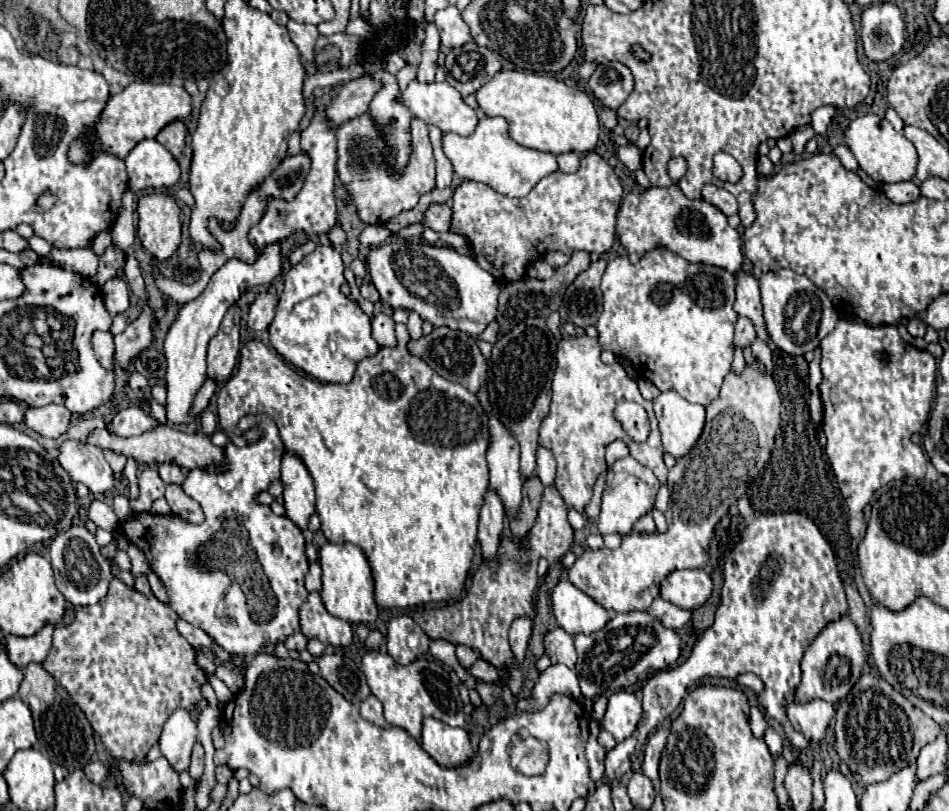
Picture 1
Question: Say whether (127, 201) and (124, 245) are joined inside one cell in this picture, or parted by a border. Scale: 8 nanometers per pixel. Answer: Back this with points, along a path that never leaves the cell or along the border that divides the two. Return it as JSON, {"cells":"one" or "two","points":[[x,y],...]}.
{"cells":"one","points":[[127,223]]}

